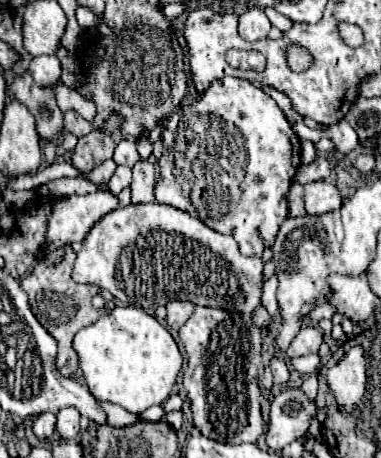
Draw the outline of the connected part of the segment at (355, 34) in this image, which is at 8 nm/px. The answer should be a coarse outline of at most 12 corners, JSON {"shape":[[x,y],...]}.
{"shape":[[341,22],[338,29],[348,46],[364,44],[358,26]]}

